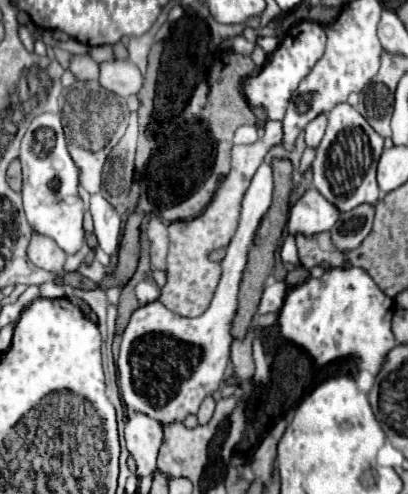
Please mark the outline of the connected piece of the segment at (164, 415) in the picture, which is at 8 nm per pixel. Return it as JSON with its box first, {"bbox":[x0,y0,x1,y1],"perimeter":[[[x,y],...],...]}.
{"bbox":[117,164,273,426],"perimeter":[[[261,164],[251,180],[249,190],[245,192],[239,228],[227,246],[225,258],[221,260],[221,282],[215,290],[211,306],[201,316],[179,316],[165,308],[159,300],[139,306],[133,312],[123,332],[121,354],[117,360],[121,398],[123,404],[133,412],[147,414],[161,426],[169,426],[173,422],[183,422],[189,414],[197,414],[201,402],[219,390],[229,366],[233,344],[231,326],[237,312],[237,296],[247,266],[247,254],[255,246],[255,234],[261,218],[271,206],[271,194],[273,168],[269,164]]]}

